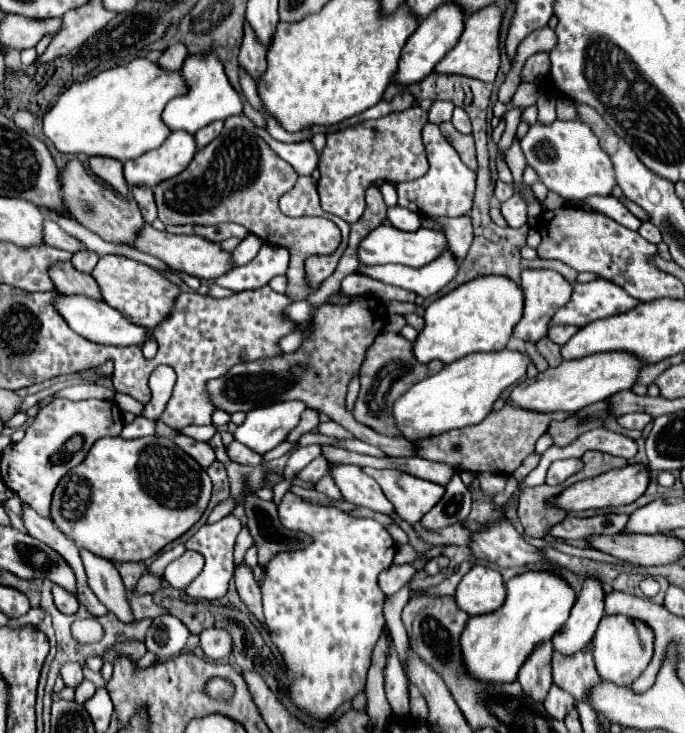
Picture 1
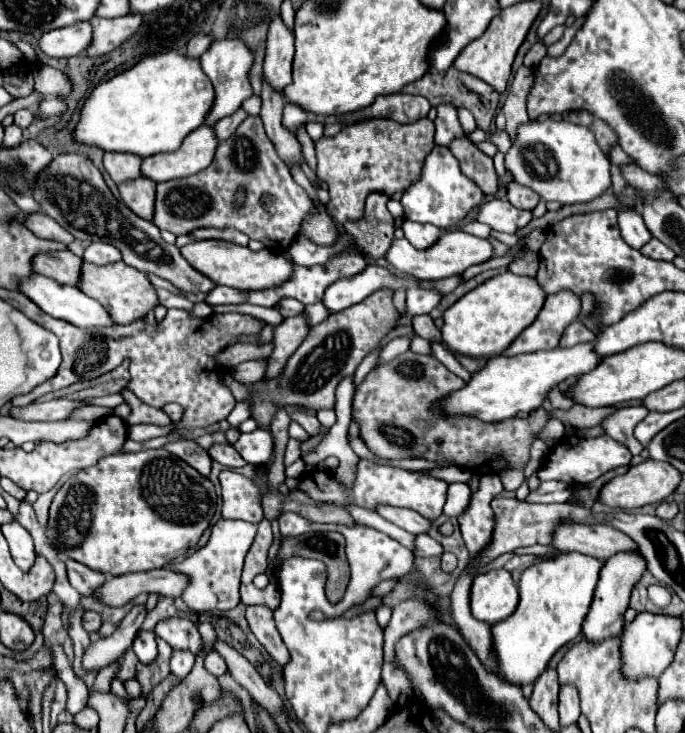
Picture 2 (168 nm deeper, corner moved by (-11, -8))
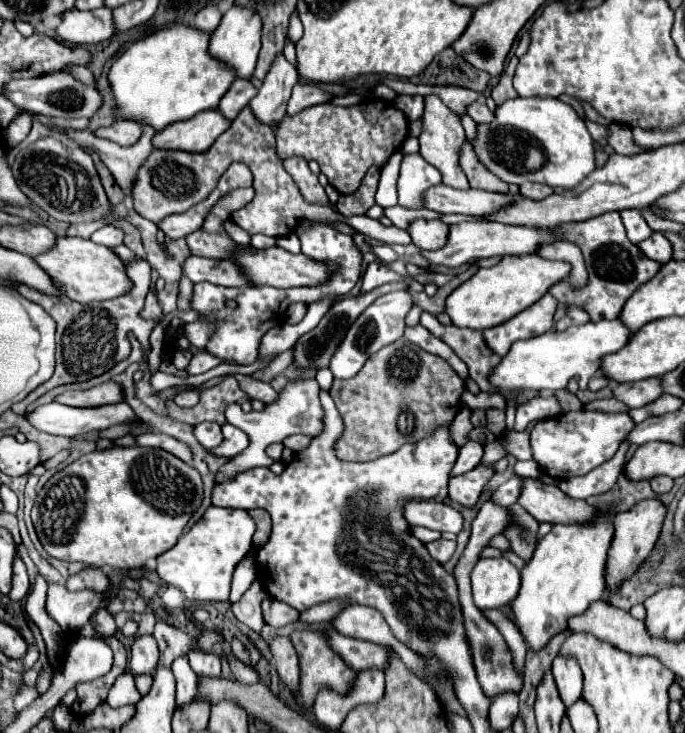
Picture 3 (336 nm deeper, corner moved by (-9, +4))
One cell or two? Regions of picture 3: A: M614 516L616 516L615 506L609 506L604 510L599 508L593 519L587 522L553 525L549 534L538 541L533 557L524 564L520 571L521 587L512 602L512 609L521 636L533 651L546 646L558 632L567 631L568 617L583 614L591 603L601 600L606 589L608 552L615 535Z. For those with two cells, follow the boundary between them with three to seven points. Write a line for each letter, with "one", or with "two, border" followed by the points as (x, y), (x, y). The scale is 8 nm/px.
A: one

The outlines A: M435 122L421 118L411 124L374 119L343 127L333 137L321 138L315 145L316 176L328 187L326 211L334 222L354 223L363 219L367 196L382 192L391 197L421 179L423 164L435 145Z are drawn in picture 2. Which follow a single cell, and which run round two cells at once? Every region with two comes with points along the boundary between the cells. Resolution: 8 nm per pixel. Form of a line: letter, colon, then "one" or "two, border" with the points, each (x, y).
A: one

